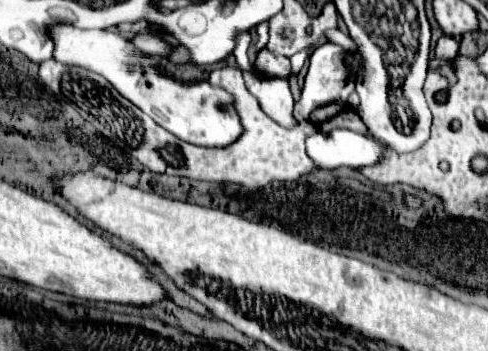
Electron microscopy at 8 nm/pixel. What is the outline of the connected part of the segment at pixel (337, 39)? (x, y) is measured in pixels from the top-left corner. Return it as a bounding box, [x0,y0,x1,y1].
[325,28,357,51]

